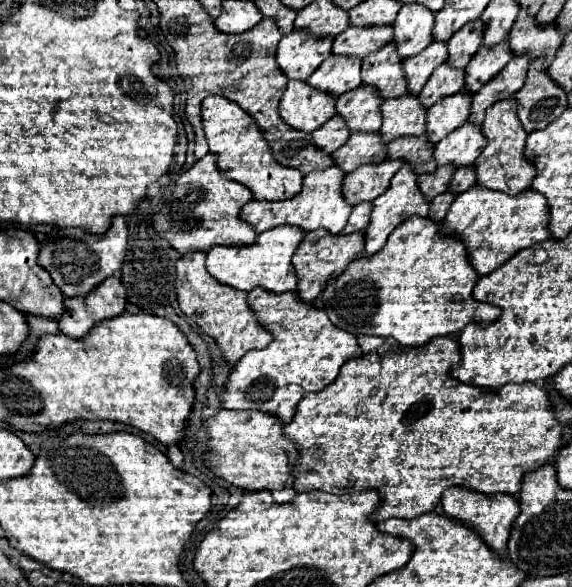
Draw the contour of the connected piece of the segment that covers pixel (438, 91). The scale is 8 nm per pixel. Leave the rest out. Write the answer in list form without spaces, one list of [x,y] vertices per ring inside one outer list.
[[[443,62],[439,68],[435,68],[431,78],[423,86],[419,98],[423,100],[423,106],[429,108],[435,102],[439,102],[443,96],[459,92],[463,86],[465,86],[465,70],[453,68],[451,64]]]

